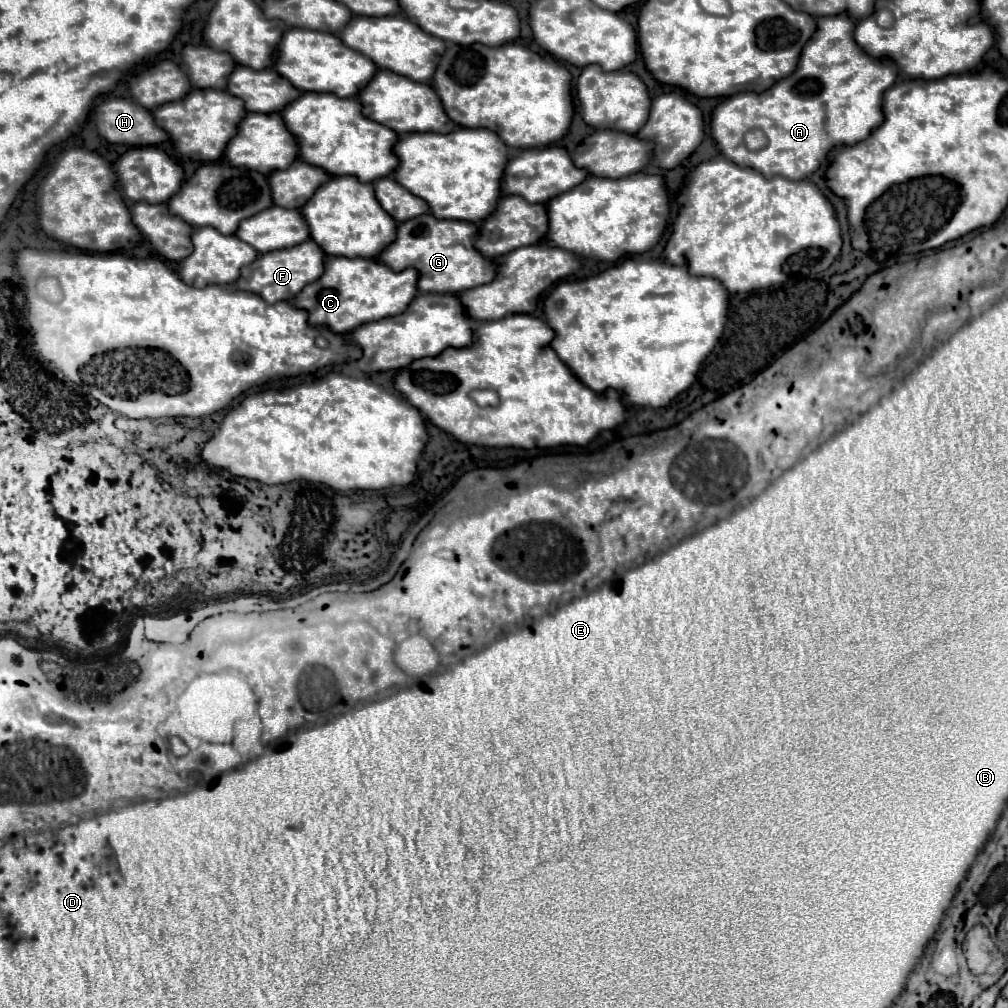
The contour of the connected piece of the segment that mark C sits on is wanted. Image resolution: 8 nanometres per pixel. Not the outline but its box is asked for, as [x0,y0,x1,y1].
[294,258,418,334]

